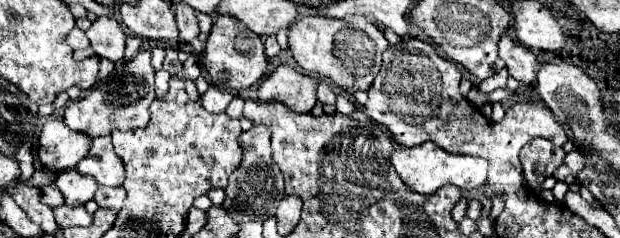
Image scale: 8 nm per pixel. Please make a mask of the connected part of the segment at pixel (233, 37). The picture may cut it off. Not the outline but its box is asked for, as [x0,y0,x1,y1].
[202,20,268,90]

